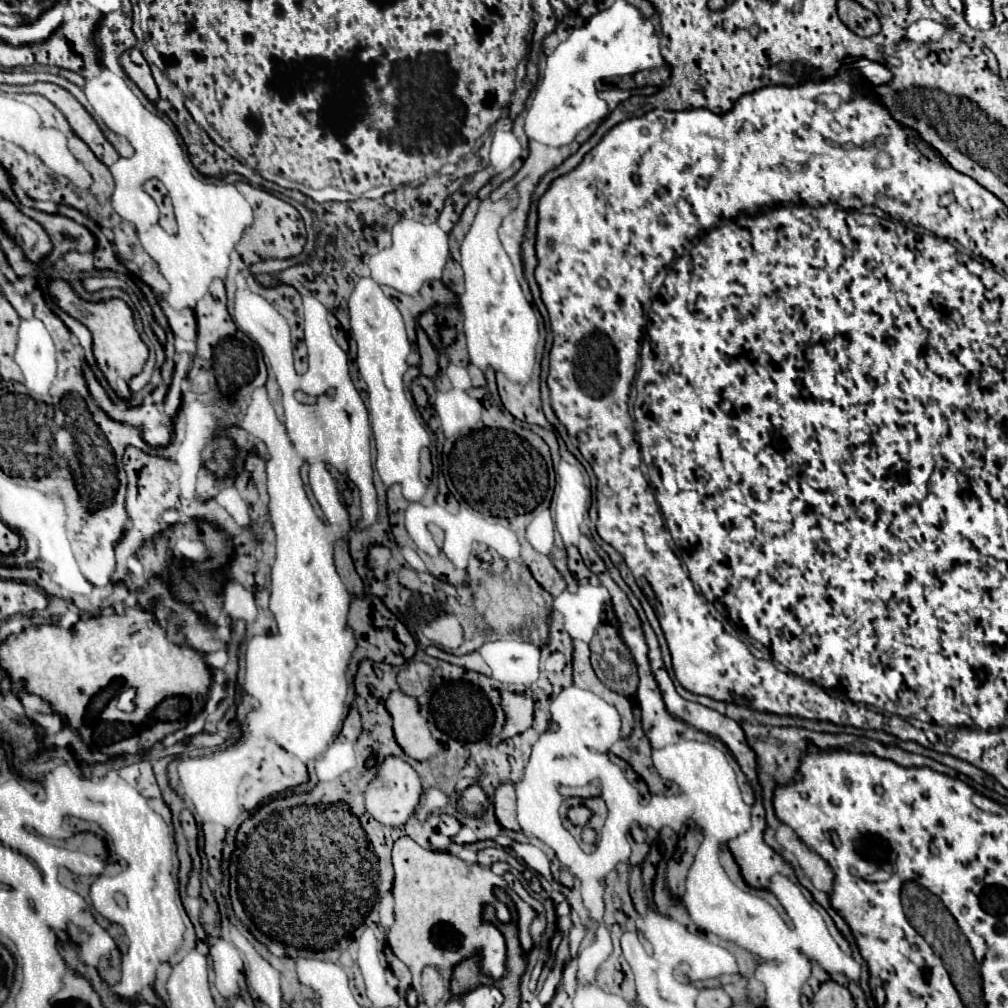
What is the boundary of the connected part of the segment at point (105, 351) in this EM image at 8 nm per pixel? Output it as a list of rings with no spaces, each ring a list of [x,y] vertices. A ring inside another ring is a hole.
[[[62,278],[50,280],[48,290],[56,298],[58,306],[64,312],[68,312],[72,318],[80,320],[92,332],[94,356],[96,356],[96,362],[98,362],[100,370],[104,372],[110,386],[118,392],[118,396],[128,400],[132,396],[132,392],[128,388],[128,380],[142,370],[142,366],[144,366],[144,362],[148,358],[148,348],[146,348],[146,344],[142,342],[142,338],[140,338],[140,334],[136,330],[132,310],[128,308],[128,304],[124,300],[120,300],[120,298],[110,298],[110,300],[100,300],[100,302],[82,300],[74,292],[70,282],[66,282]]]

